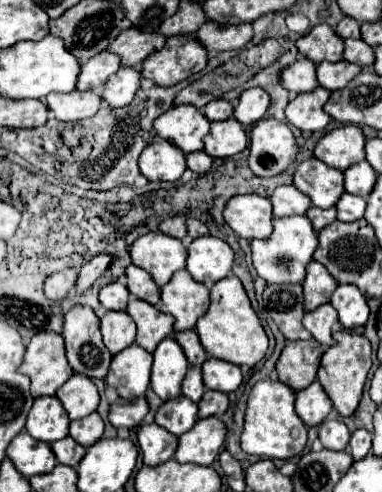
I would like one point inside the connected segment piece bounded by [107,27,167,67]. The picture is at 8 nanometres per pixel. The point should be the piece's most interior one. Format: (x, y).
(132, 46)

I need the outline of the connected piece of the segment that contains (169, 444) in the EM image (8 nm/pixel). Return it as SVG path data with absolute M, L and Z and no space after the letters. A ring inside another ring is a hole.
M155 423L141 425L137 431L137 441L139 441L139 449L143 453L143 463L149 467L169 461L179 443L179 439L173 433L161 429Z

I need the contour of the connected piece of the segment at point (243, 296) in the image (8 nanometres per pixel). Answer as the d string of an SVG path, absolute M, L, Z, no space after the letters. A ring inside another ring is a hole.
M229 275L213 285L209 311L205 317L197 319L195 331L201 339L201 345L205 347L207 353L211 353L211 357L217 357L235 365L253 367L267 353L267 335L259 323L257 313L251 307L251 301L243 289L243 283L235 275Z

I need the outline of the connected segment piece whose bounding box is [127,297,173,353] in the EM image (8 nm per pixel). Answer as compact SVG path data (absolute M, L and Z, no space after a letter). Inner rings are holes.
M131 297L129 305L127 305L127 313L137 323L135 343L139 347L143 347L145 351L149 351L149 353L153 353L155 347L173 329L173 317L171 315L165 315L157 307L153 307L153 305L145 303L145 301L139 301L135 297Z

